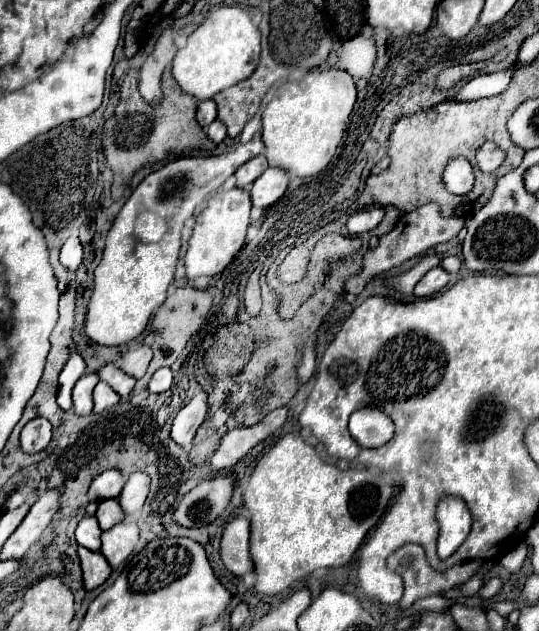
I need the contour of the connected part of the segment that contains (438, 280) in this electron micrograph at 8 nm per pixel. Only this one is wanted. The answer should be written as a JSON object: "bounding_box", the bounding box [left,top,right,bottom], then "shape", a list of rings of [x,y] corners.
{"bounding_box":[414,267,450,297],"shape":[[[434,267],[418,281],[418,285],[414,287],[414,295],[416,297],[432,297],[432,295],[440,293],[448,285],[448,281],[450,281],[450,275],[442,267]]]}

